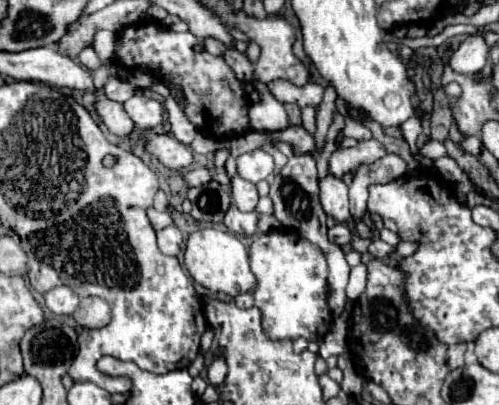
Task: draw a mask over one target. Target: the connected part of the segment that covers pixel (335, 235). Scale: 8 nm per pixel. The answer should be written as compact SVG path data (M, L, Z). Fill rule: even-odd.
M343 223L331 225L329 231L327 231L327 235L329 235L329 241L335 243L335 245L339 245L339 247L349 245L351 239L353 239L353 231L351 231L347 225L343 225Z

